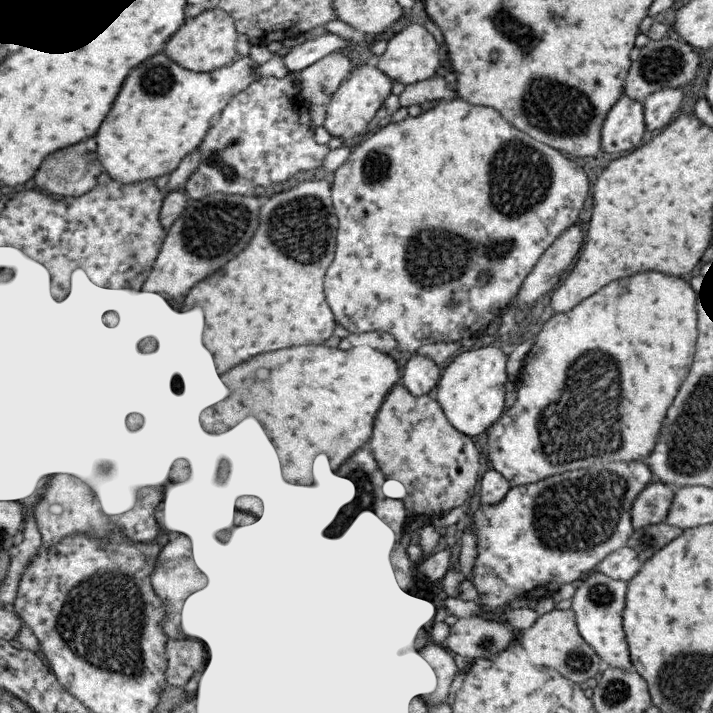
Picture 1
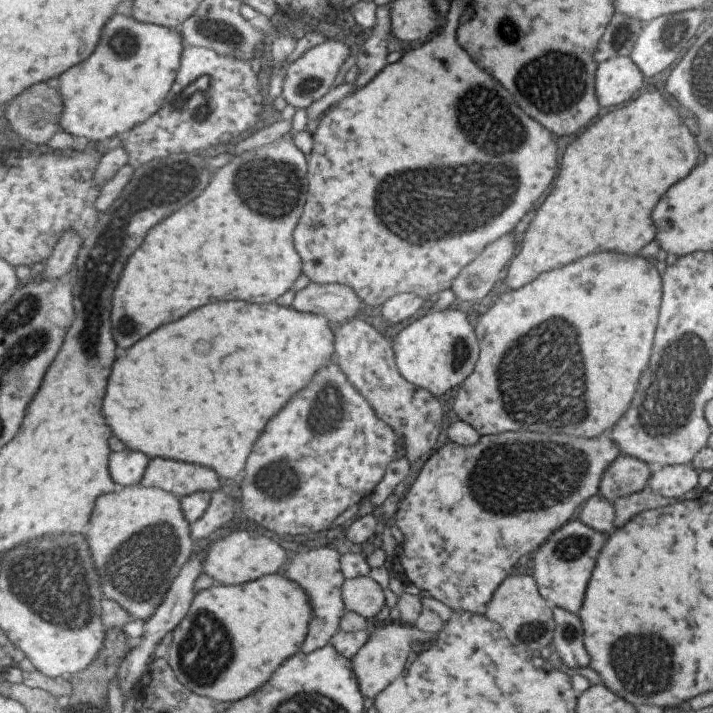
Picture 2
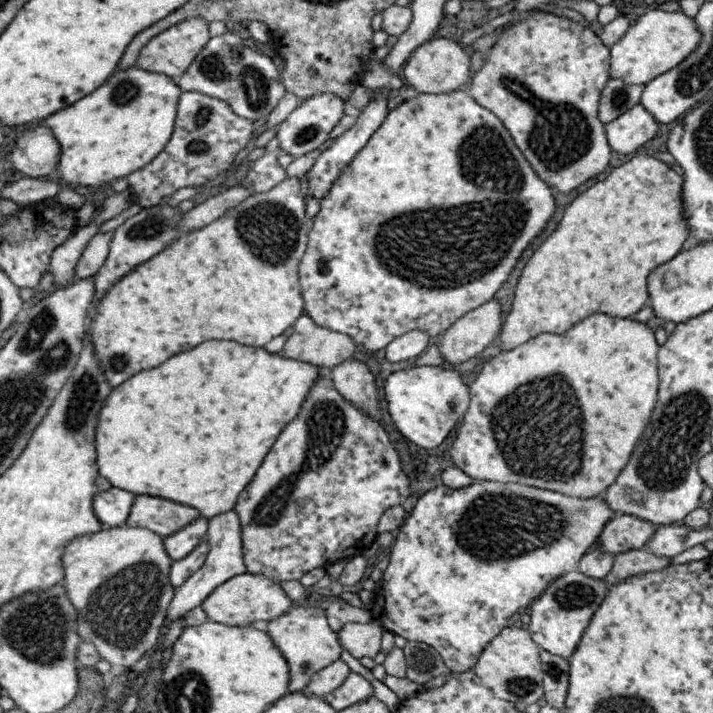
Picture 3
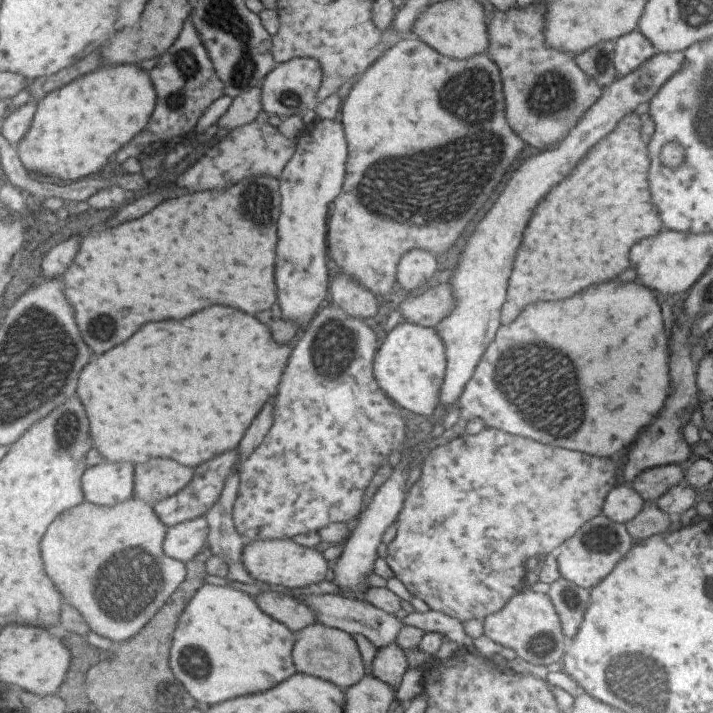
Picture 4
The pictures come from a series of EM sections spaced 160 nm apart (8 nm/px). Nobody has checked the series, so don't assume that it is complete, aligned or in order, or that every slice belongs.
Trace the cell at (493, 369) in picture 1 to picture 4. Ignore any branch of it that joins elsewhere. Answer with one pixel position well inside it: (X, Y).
(410, 363)

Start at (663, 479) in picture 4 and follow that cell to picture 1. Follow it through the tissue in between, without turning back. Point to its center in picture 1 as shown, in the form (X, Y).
(651, 505)

